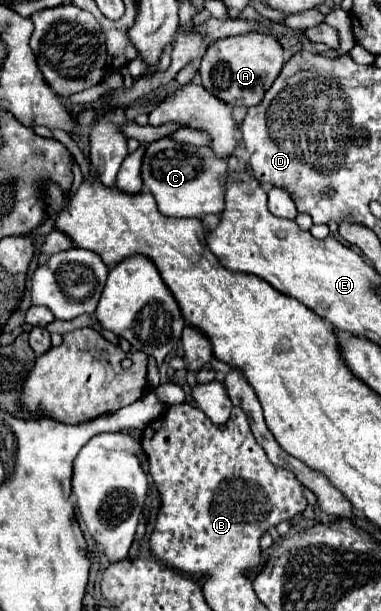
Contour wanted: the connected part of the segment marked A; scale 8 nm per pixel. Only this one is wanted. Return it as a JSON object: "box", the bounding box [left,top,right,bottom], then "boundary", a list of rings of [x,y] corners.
{"box":[199,33,283,105],"boundary":[[[247,33],[237,37],[225,37],[217,39],[209,45],[199,75],[203,81],[203,87],[213,93],[215,97],[227,101],[229,105],[257,105],[265,91],[271,87],[271,83],[277,79],[283,67],[283,47],[273,35],[267,33]]]}

